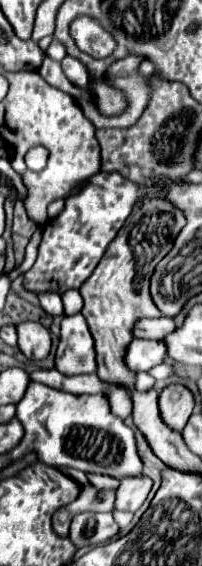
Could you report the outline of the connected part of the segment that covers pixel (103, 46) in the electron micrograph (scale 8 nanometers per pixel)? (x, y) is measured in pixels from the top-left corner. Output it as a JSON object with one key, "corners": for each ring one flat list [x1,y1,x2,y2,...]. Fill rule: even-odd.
{"corners":[[77,16,71,22,69,32,77,48,81,48,81,52,93,58,107,58,117,46,115,38,91,16]]}

